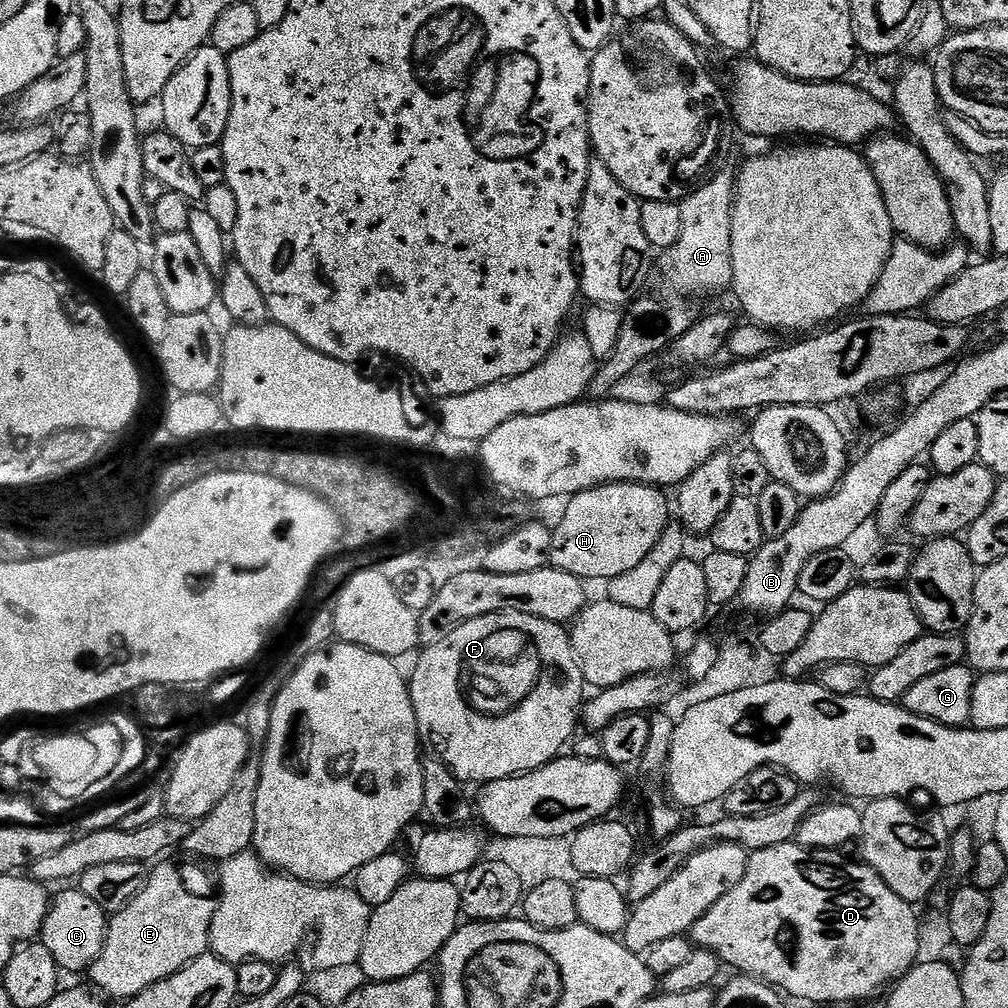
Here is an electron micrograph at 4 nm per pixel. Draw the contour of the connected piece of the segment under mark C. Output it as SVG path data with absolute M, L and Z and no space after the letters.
M68 886L65 892L55 893L49 903L48 913L40 931L38 940L54 954L54 962L65 973L91 969L92 963L100 957L104 945L104 935L108 932L109 913L98 906L98 902L86 898L79 887Z

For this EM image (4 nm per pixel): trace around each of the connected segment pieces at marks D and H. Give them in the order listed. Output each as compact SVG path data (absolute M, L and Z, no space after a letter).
M789 842L782 846L770 846L766 850L758 850L751 853L746 866L746 874L742 874L742 882L730 890L730 894L718 898L714 906L698 922L694 922L690 939L697 948L709 948L715 952L725 965L732 970L739 970L743 975L754 976L757 980L763 980L765 984L772 985L785 997L793 996L796 1000L809 1000L812 1004L852 1004L855 1000L868 1000L875 992L883 993L893 982L907 974L909 970L921 959L920 956L920 920L909 901L898 898L886 882L863 862L855 864L852 860L843 860L840 854L831 860L831 855L817 854L815 851L803 848L801 844Z
M601 484L571 497L560 516L560 521L552 528L551 567L566 570L566 574L574 574L585 582L601 580L607 582L618 578L618 574L626 574L626 570L634 570L650 550L654 550L654 542L662 538L666 526L670 523L670 500L661 489L651 484Z

